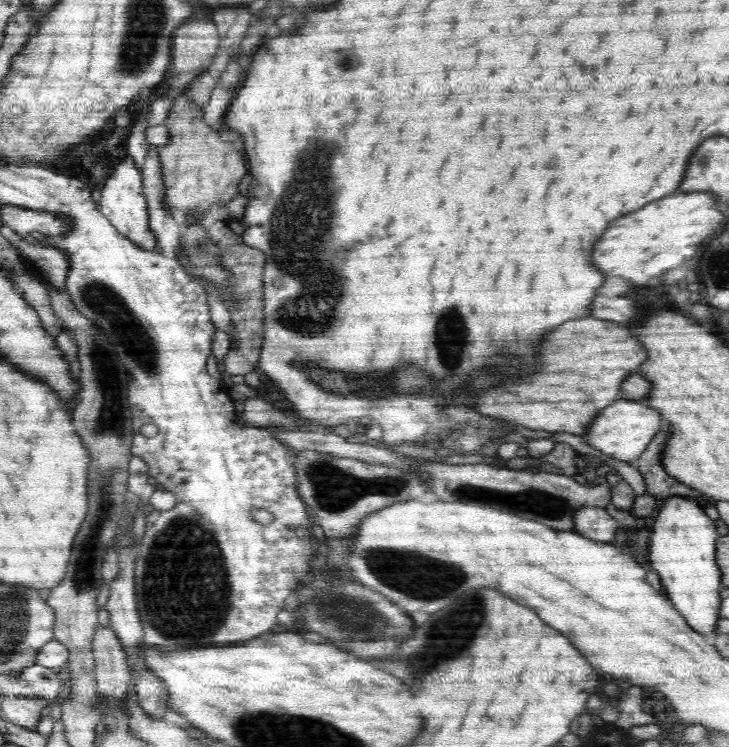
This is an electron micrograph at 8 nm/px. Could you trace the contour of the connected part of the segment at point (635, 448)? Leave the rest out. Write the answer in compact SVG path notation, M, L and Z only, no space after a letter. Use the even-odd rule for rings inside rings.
M620 398L609 403L585 428L585 441L603 454L622 462L634 463L664 426L662 416L647 404Z

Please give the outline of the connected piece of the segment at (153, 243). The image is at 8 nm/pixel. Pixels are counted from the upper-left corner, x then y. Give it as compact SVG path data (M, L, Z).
M126 155L122 162L118 162L112 170L112 174L104 184L100 201L100 212L104 217L122 233L128 240L136 243L144 250L160 252L158 238L152 232L149 208L145 197L143 177L136 168L133 158Z

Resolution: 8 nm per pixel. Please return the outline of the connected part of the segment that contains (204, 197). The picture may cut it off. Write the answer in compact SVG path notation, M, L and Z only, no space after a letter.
M179 96L172 106L172 114L167 117L167 128L170 128L170 146L166 144L159 149L162 183L166 189L163 204L167 206L167 212L172 214L172 217L175 216L176 212L179 212L179 214L184 214L184 217L189 218L189 214L184 213L186 210L191 210L191 214L204 214L205 217L214 204L226 206L234 196L239 194L239 184L248 173L246 166L244 166L245 160L242 160L240 152L232 150L230 144L220 140L218 132L210 130L210 127L214 126L208 126L207 122L202 120L202 110L198 110L195 102L188 102L184 96Z

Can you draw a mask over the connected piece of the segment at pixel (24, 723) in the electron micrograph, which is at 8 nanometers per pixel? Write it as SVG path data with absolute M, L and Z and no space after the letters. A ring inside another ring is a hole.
M8 696L2 700L2 718L18 726L35 729L42 716L42 710L48 706L44 699L20 696Z

